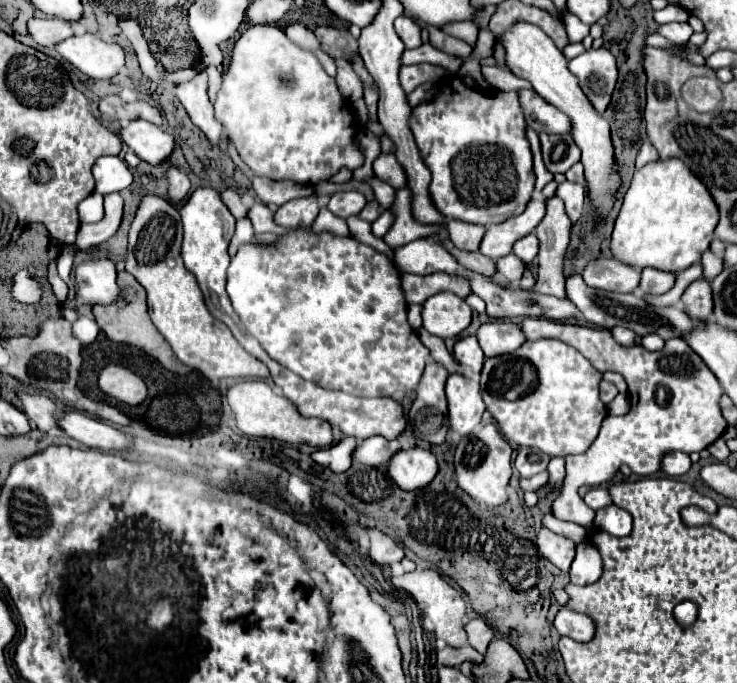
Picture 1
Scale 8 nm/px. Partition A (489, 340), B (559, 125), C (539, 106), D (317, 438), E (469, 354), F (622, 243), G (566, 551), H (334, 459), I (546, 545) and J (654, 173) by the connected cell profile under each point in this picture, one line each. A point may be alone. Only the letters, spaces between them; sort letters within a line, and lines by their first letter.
A
B C
D
E
F J
G I
H

